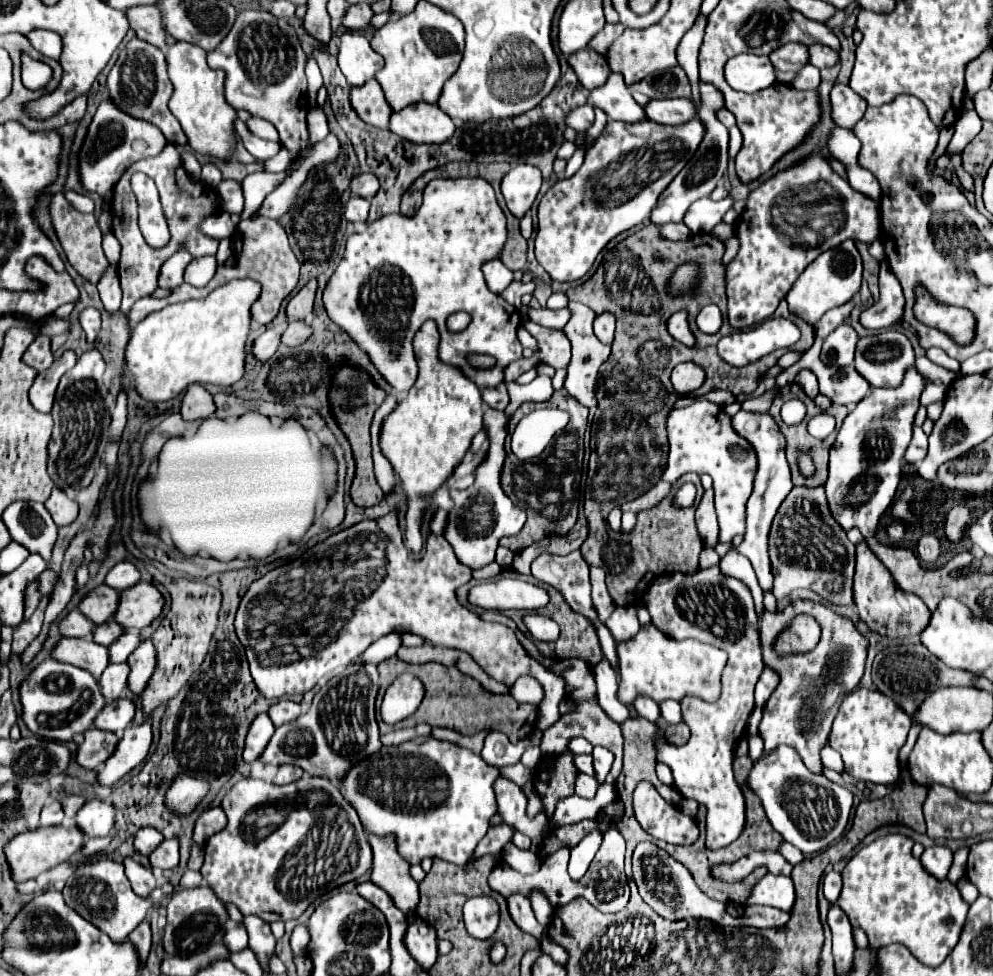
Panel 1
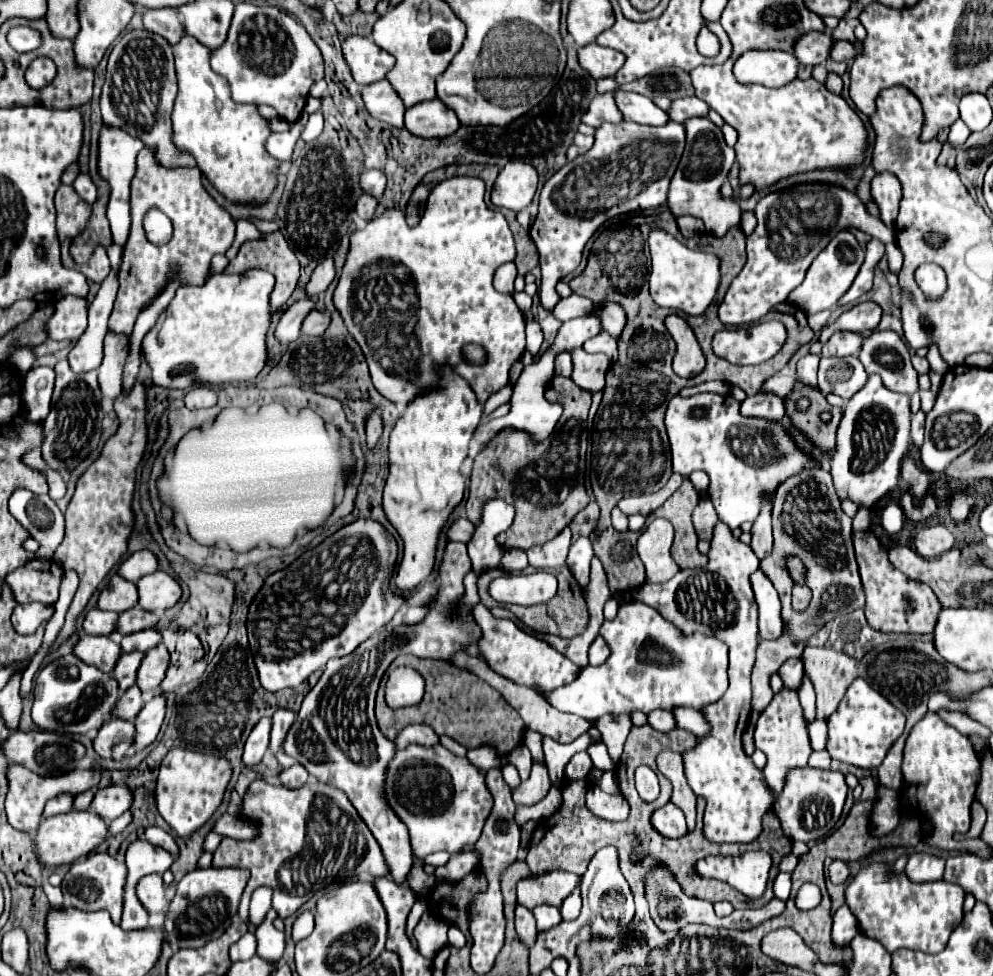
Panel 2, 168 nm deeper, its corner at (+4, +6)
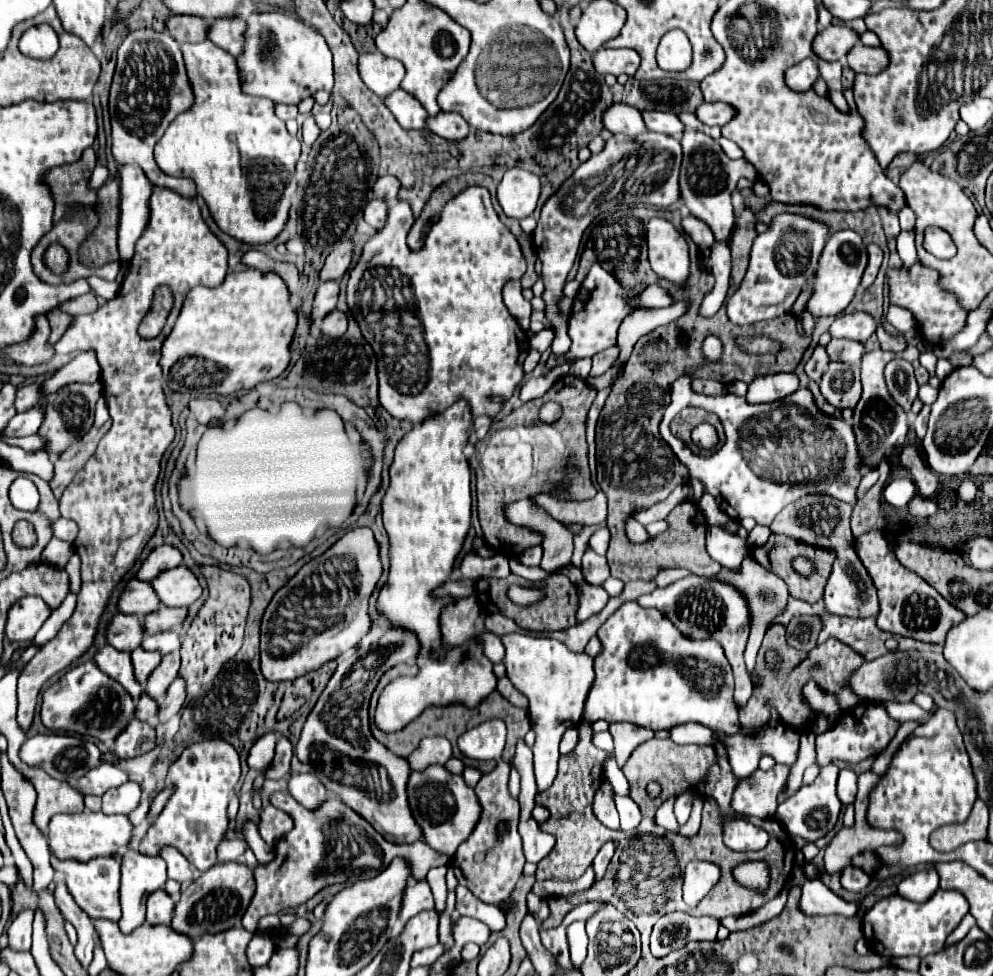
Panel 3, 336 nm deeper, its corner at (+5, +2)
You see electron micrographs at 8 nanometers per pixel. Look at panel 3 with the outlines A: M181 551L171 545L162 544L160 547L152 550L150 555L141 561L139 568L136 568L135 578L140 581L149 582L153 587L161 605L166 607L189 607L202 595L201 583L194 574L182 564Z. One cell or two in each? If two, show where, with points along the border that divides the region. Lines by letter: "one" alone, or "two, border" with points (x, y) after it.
A: two, border (181, 564), (162, 570), (149, 582)

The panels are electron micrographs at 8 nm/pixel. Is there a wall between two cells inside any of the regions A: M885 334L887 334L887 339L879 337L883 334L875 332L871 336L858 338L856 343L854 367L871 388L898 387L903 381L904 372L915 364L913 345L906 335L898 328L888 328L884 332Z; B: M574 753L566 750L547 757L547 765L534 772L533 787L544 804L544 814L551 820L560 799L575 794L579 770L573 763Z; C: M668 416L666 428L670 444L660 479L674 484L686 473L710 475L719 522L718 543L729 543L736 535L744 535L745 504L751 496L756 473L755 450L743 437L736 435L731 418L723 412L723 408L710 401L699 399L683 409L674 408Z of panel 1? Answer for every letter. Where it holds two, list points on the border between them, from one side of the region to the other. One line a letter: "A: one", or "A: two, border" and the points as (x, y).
A: one
B: one
C: one

